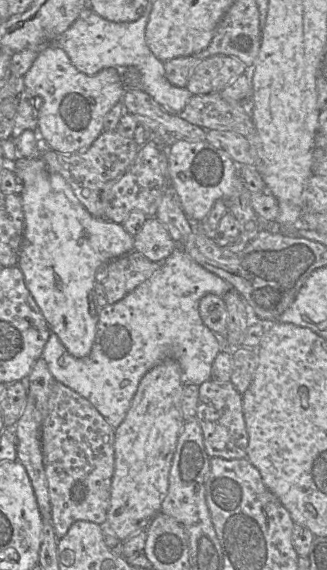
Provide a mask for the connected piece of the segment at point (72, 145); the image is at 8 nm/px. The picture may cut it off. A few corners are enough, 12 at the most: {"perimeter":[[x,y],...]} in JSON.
{"perimeter":[[60,45],[24,75],[37,131],[72,154],[103,132],[126,88],[116,68],[80,72]]}

